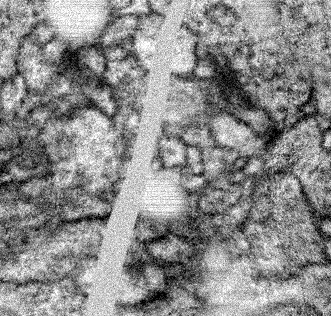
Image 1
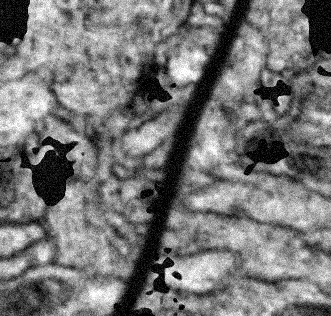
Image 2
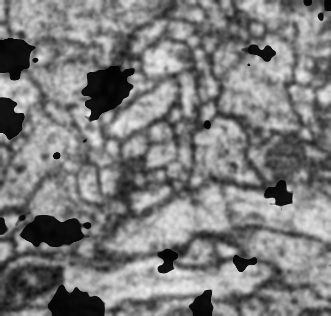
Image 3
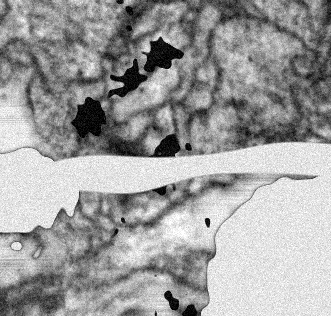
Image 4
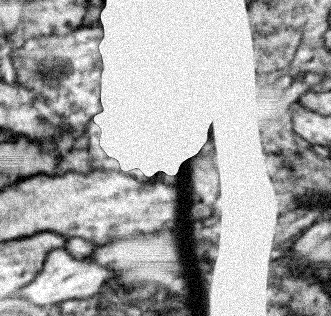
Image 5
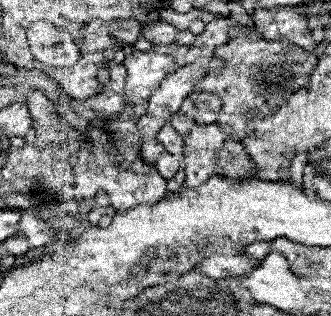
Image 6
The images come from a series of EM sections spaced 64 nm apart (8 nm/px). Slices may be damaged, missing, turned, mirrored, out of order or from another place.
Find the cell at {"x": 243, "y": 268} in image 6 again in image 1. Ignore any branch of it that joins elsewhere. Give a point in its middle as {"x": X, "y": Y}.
{"x": 176, "y": 249}

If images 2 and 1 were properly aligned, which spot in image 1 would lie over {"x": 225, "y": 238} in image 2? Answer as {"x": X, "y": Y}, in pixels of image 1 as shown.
{"x": 70, "y": 244}

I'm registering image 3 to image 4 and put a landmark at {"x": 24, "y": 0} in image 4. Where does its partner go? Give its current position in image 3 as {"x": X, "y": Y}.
{"x": 26, "y": 26}

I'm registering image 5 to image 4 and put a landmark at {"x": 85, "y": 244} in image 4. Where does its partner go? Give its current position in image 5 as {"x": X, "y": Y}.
{"x": 205, "y": 232}

